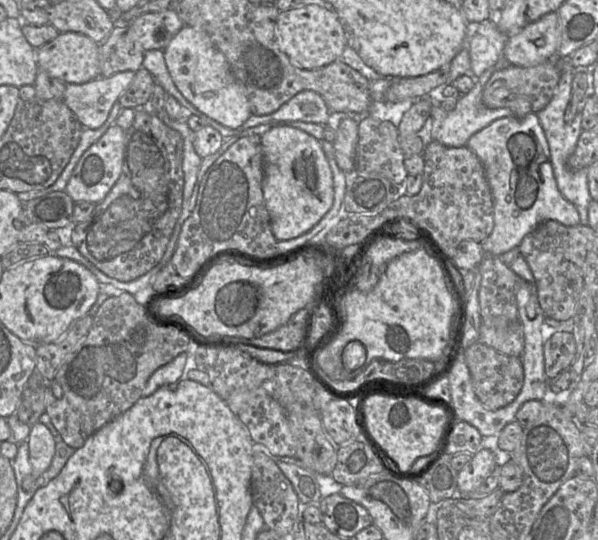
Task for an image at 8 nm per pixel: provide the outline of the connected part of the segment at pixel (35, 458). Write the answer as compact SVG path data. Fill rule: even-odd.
M36 423L27 438L30 464L35 476L41 476L49 468L54 453L55 440L49 429Z

